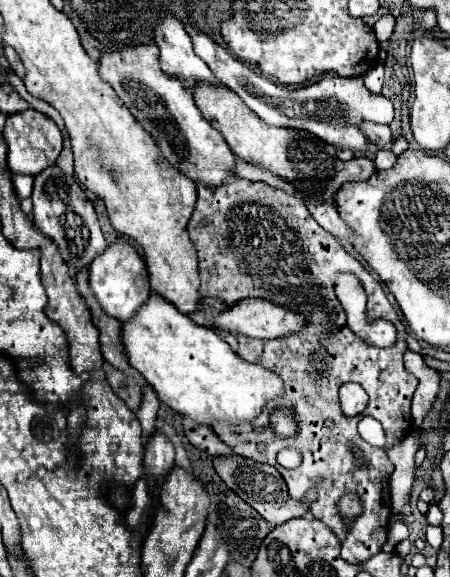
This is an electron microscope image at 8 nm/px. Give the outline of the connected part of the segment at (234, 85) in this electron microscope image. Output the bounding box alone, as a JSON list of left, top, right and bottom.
[184,22,394,154]

